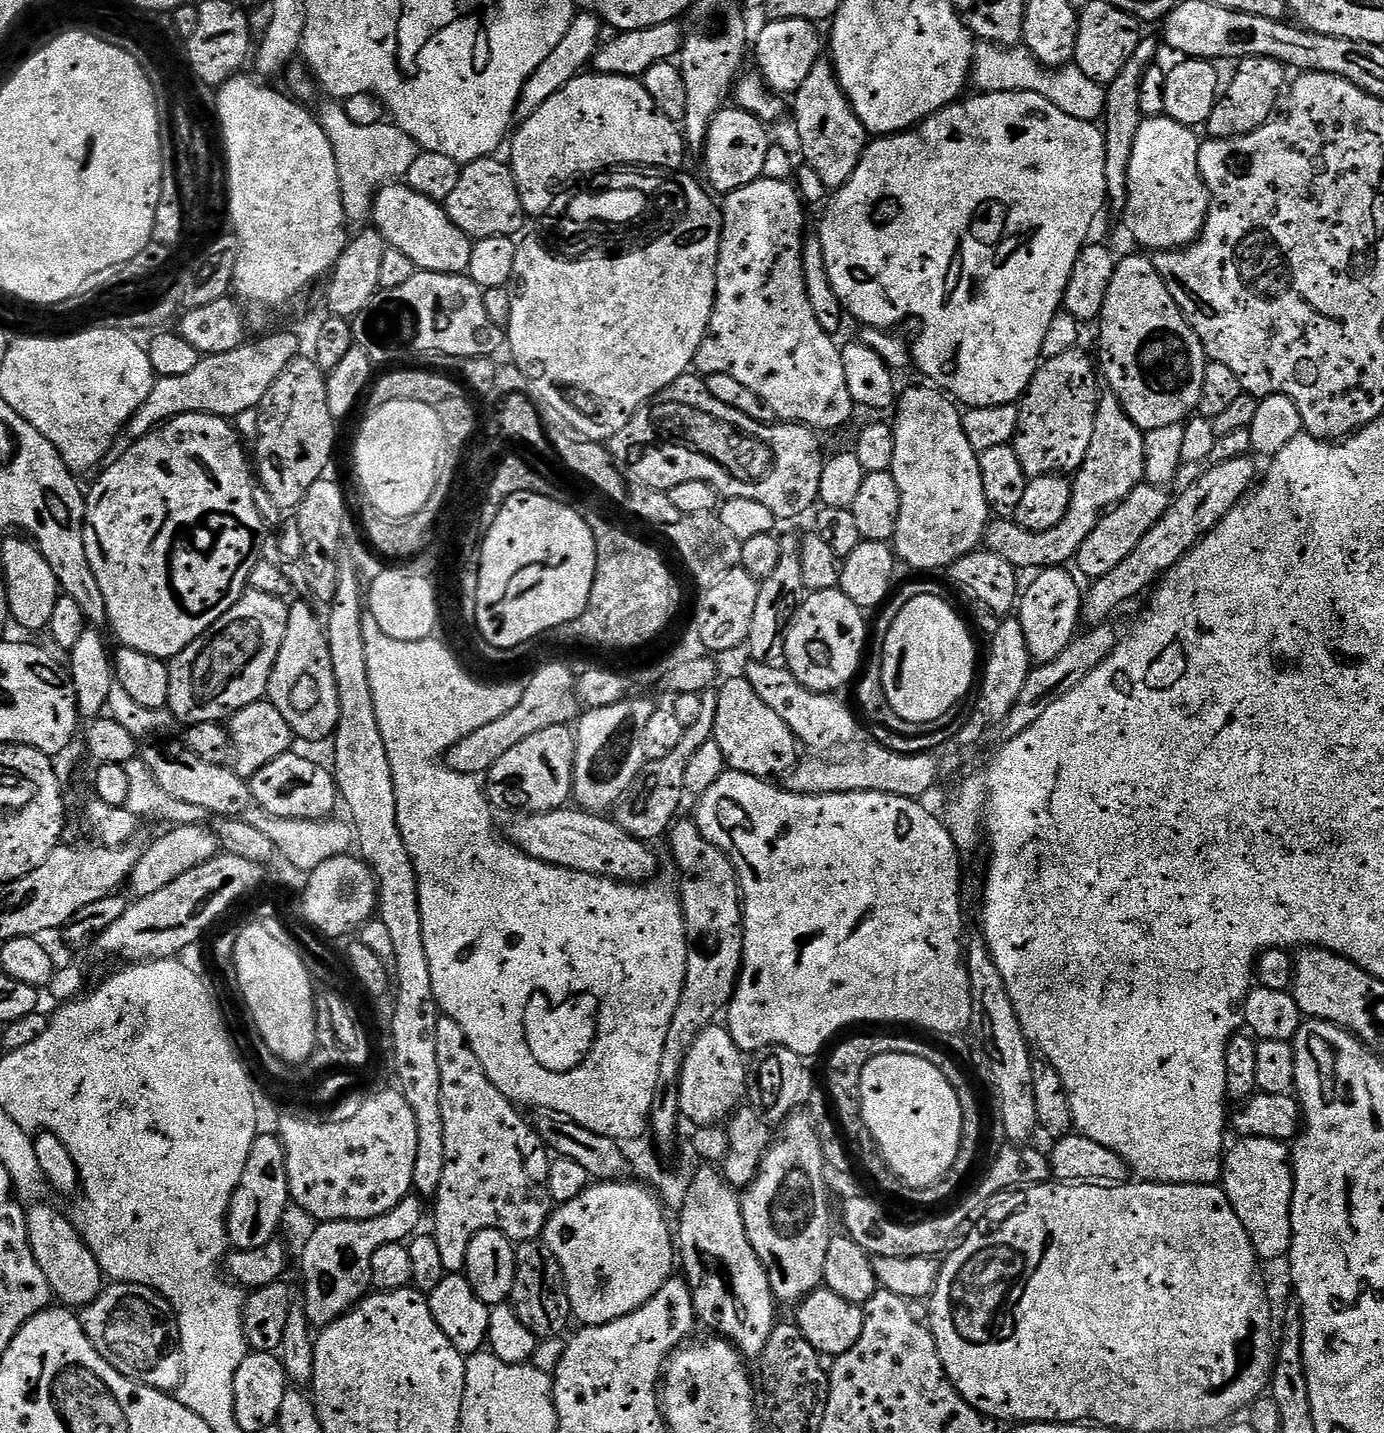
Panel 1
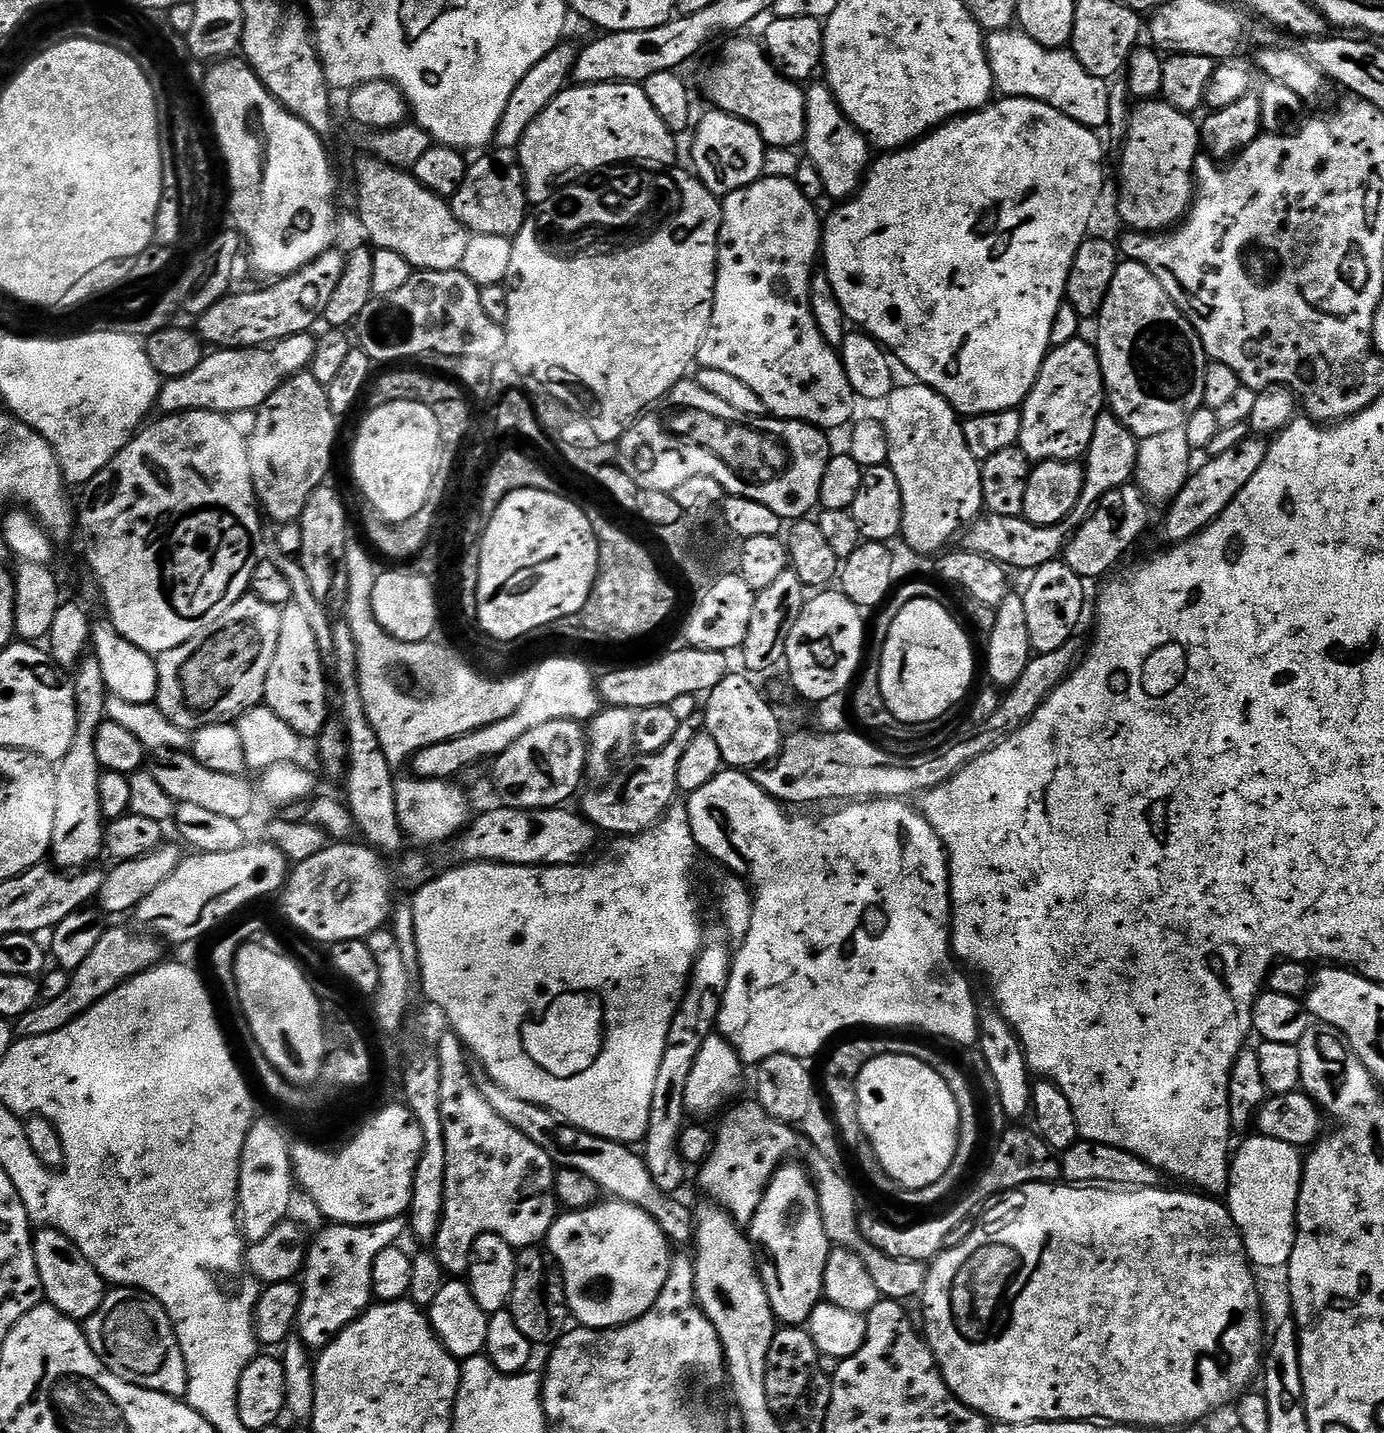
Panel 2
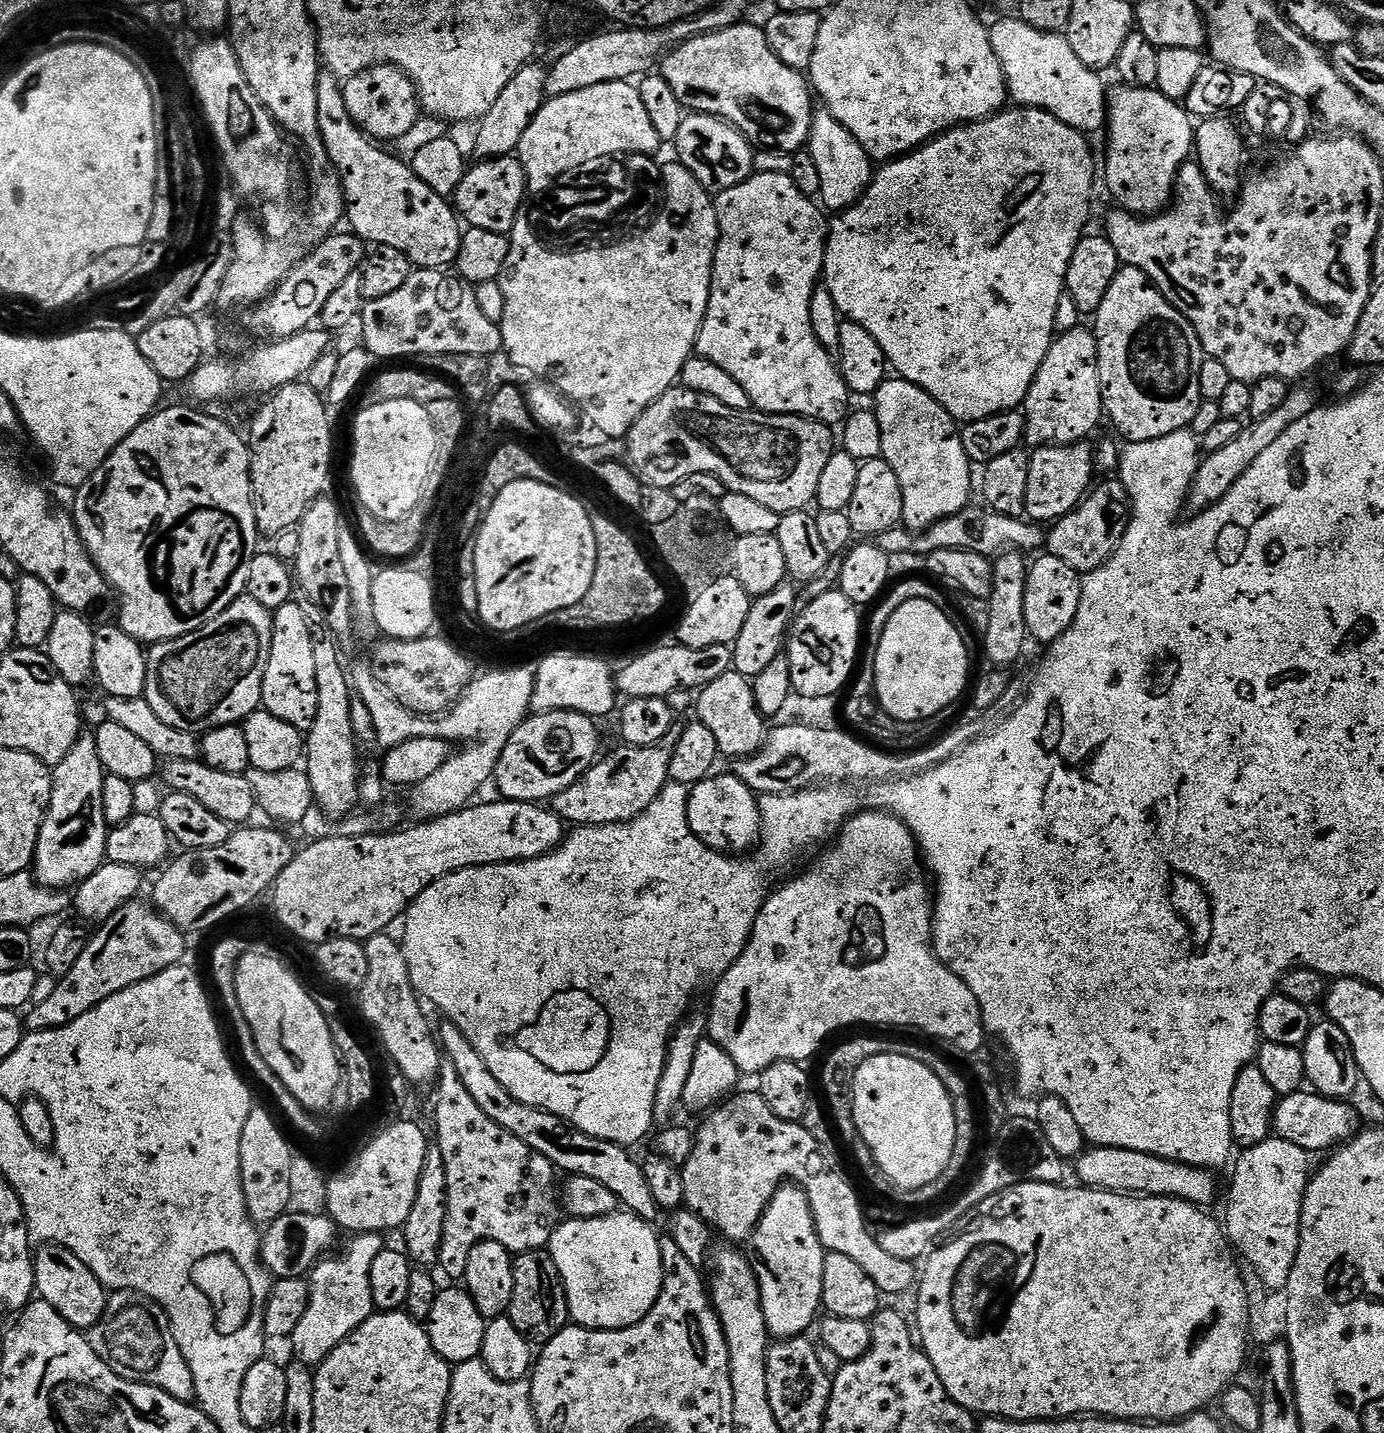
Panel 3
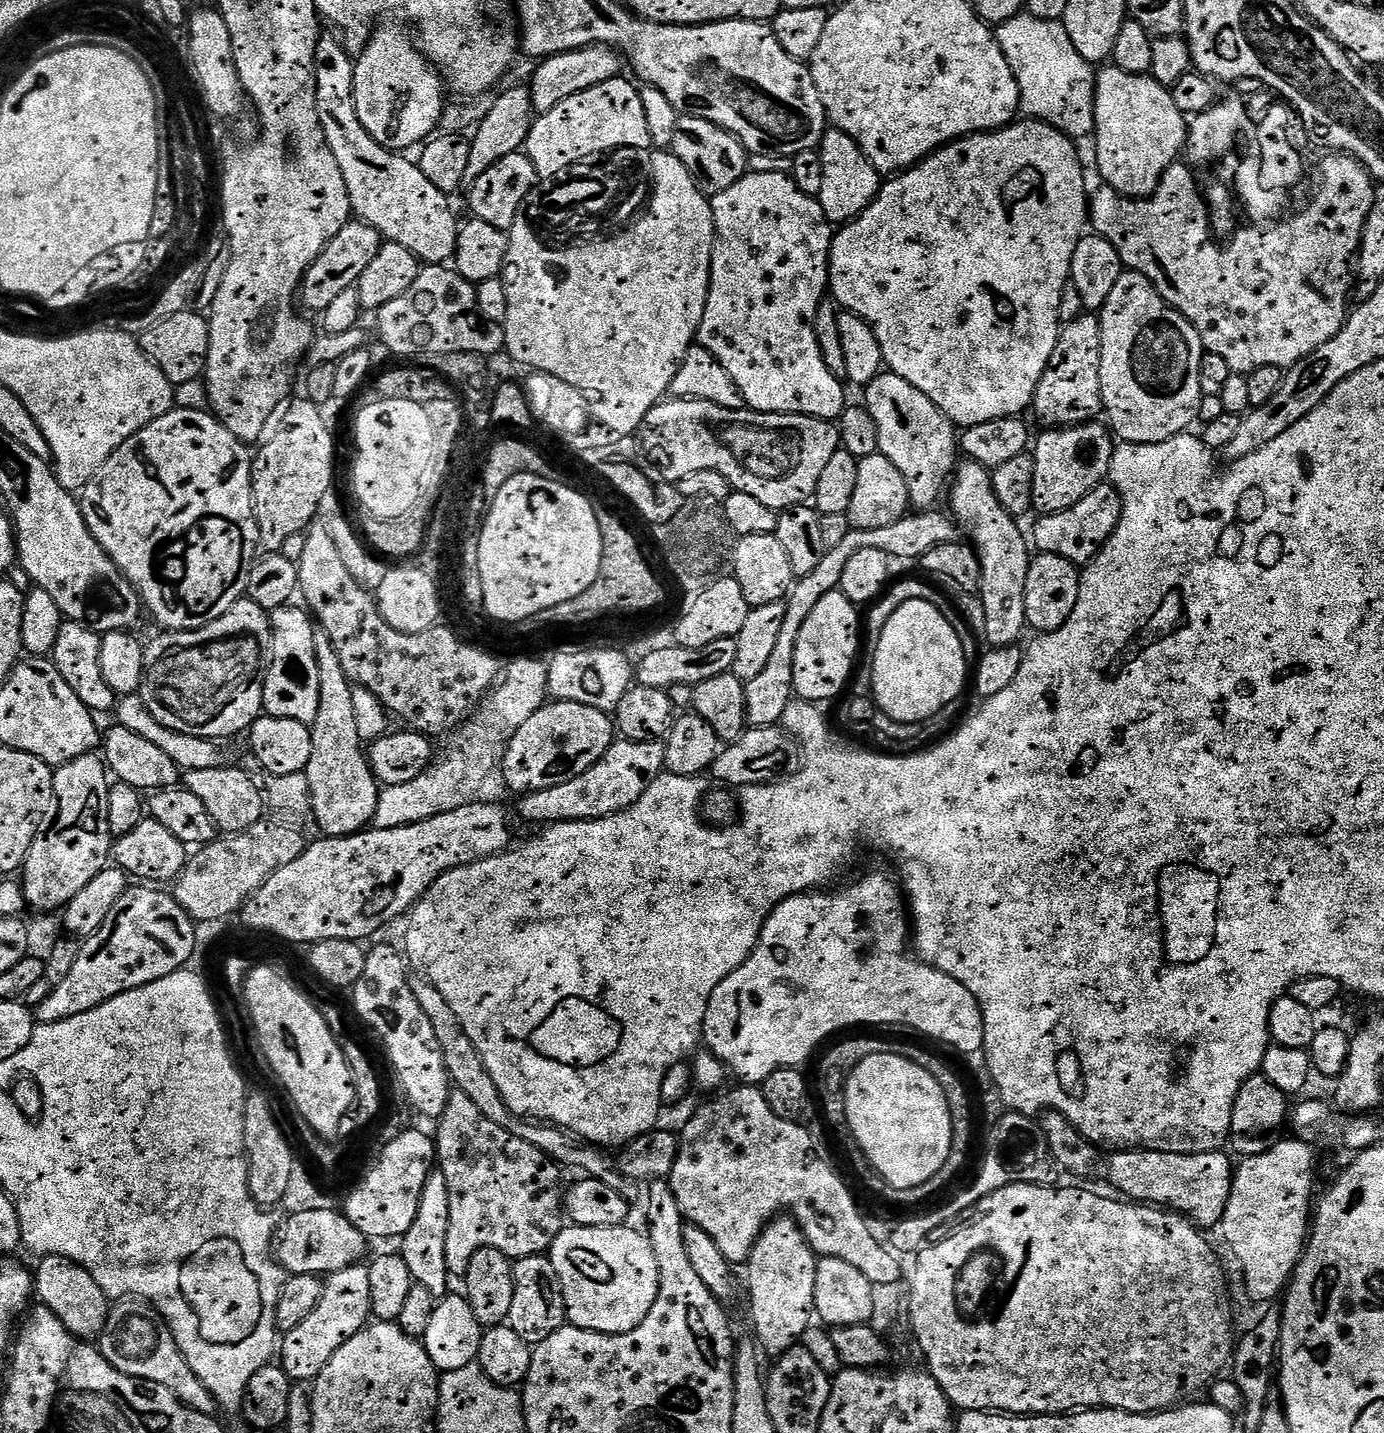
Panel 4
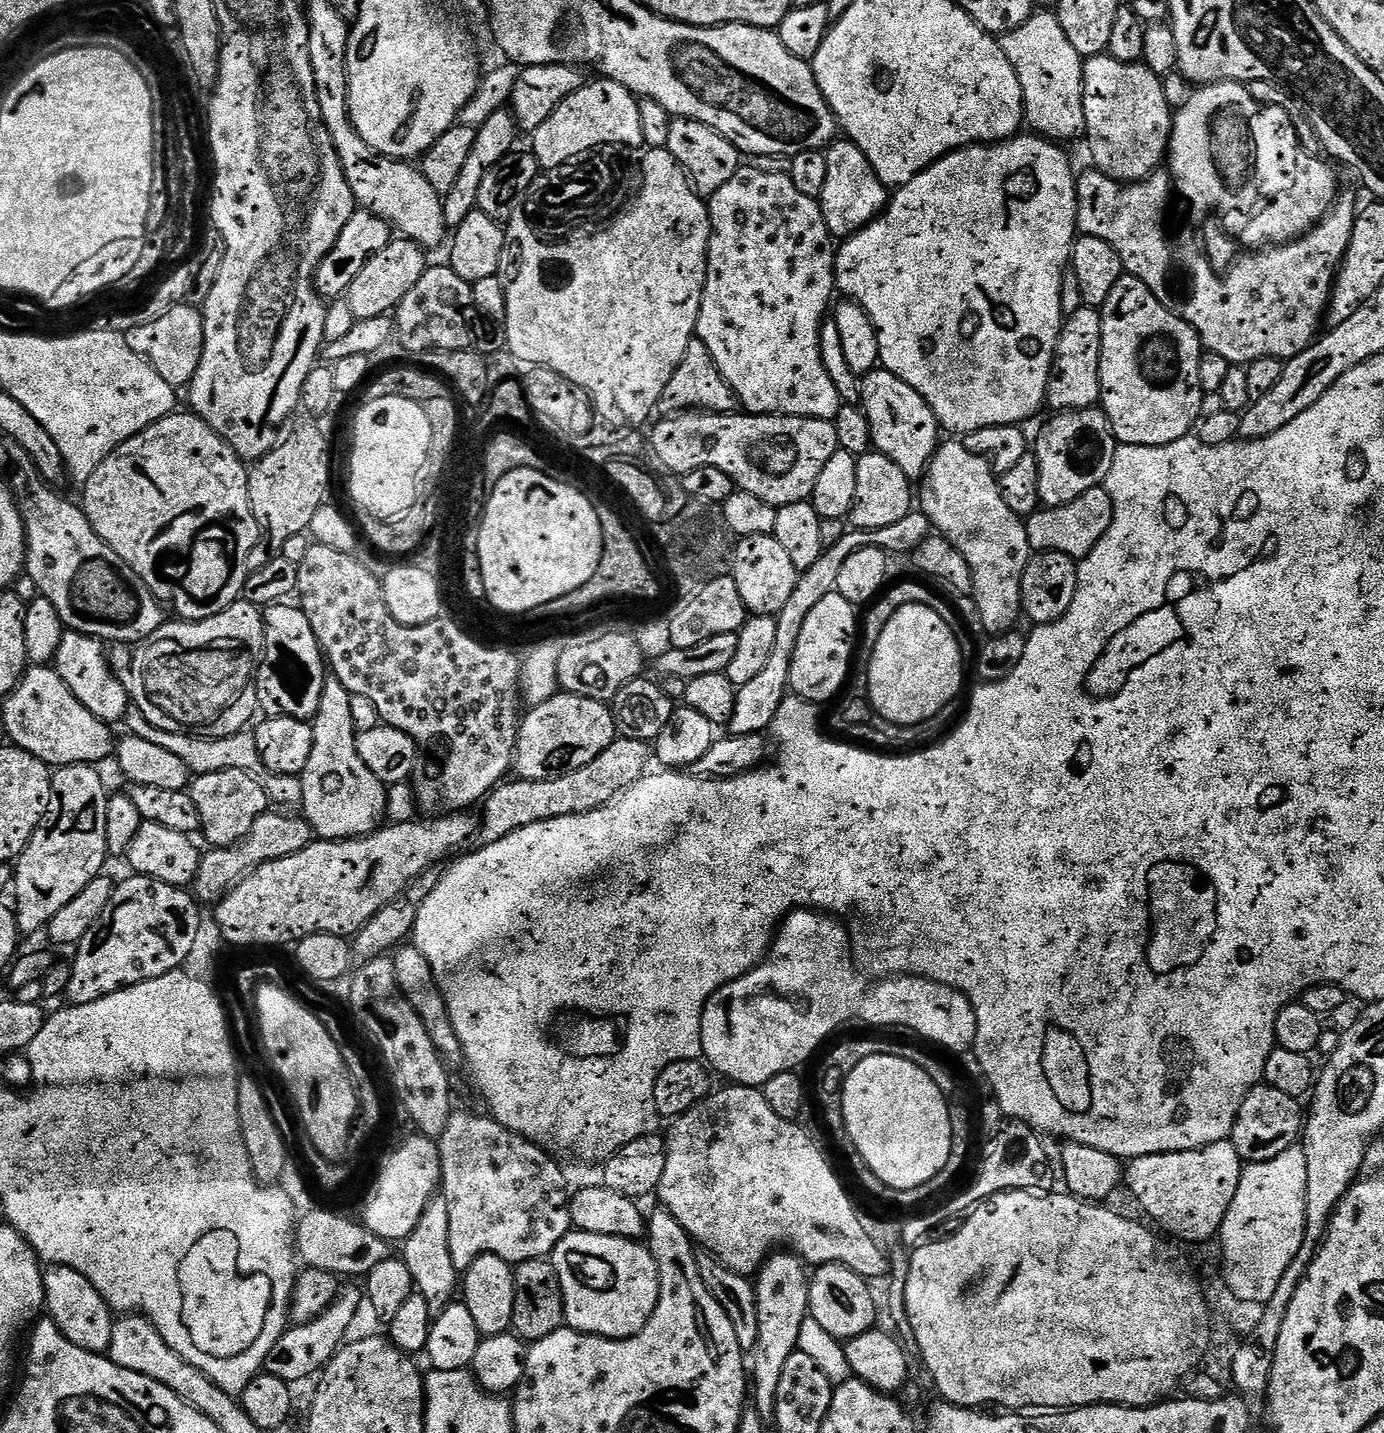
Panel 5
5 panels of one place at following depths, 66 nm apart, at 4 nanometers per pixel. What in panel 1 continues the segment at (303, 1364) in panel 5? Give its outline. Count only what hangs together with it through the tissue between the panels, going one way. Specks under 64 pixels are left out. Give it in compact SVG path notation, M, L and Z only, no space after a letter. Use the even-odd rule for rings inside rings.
M410 1194L386 1214L369 1220L326 1220L315 1225L300 1252L300 1272L304 1275L302 1307L309 1324L317 1329L342 1318L355 1304L369 1295L373 1287L370 1262L374 1250L387 1244L407 1241L421 1231L425 1201Z

